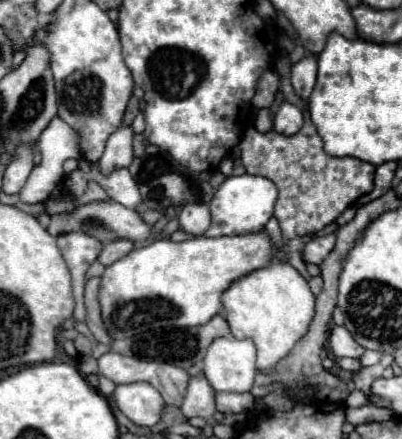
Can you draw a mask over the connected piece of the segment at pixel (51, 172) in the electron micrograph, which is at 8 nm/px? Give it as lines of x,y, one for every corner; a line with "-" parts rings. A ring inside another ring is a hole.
58,116
44,128
40,140
36,142
42,154
42,162
30,172
20,198
28,204
46,202
52,188
58,184
58,178
64,176
62,164
68,158
80,158
80,144
76,132
64,124

